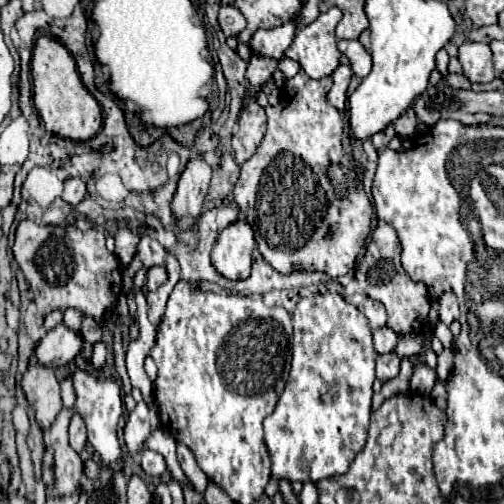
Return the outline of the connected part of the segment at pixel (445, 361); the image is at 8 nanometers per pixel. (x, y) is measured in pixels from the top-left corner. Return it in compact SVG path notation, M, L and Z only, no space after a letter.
M443 349L439 355L437 355L437 375L441 381L445 381L449 377L453 369L453 351L451 349Z

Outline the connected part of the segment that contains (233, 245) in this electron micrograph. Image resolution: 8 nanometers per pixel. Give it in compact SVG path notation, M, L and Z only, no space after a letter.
M237 219L227 225L211 253L215 269L227 279L245 279L251 273L255 237L253 229L245 219Z

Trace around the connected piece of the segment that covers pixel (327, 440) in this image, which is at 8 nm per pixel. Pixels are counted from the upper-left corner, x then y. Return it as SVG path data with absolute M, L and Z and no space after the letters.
M319 293L311 299L301 299L293 313L293 327L291 371L275 411L263 421L265 447L271 459L273 479L317 483L319 479L345 473L353 463L353 457L365 447L377 353L365 315L349 305L339 293Z

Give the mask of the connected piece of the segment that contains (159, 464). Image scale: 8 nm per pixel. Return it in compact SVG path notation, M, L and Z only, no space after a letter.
M143 449L141 451L141 467L153 479L159 479L167 469L163 457L157 451L151 451L151 449Z

